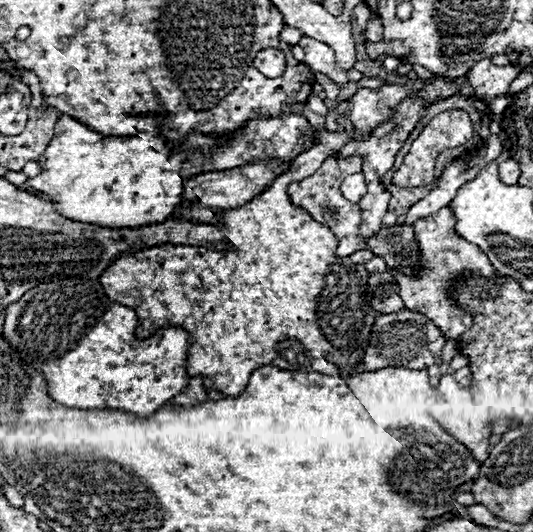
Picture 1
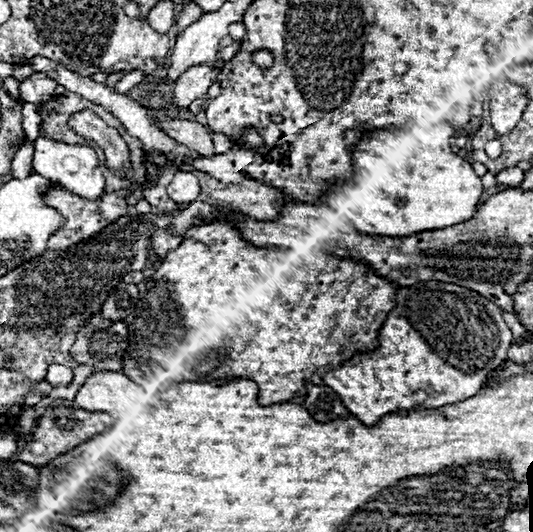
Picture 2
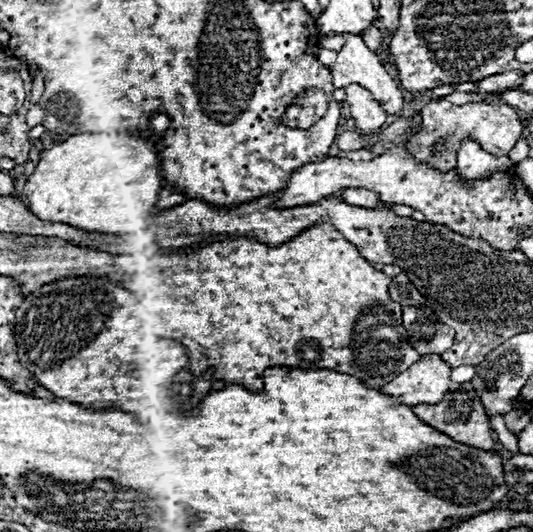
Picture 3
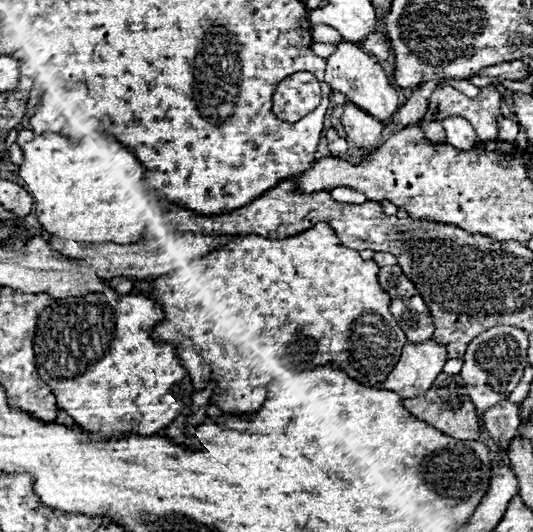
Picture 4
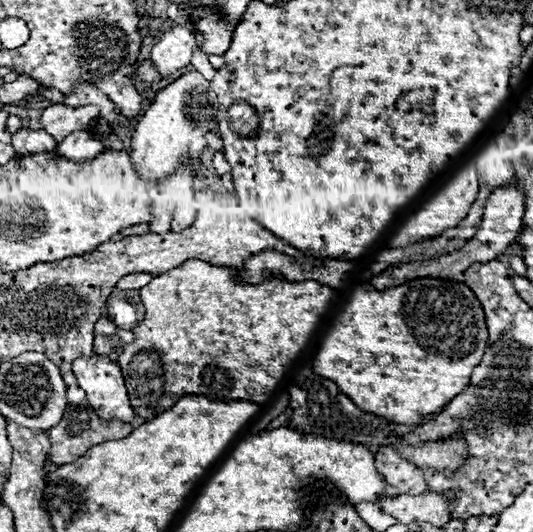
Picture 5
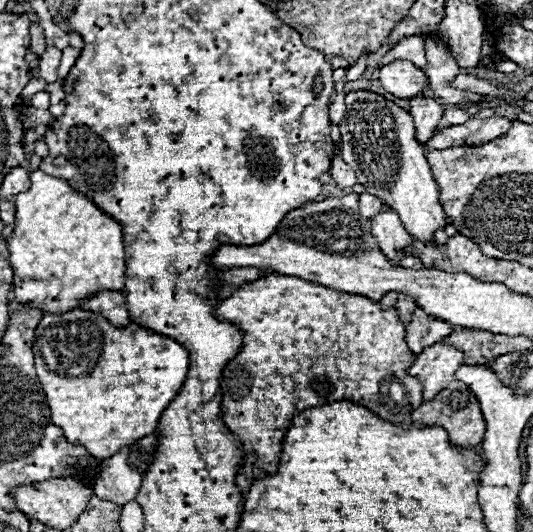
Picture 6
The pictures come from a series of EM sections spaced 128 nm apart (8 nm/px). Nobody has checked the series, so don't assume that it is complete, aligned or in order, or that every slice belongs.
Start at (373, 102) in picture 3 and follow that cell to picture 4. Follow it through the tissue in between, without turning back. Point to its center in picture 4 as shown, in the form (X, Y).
(361, 127)

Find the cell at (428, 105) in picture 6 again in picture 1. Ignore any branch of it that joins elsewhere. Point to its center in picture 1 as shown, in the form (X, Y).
(458, 17)

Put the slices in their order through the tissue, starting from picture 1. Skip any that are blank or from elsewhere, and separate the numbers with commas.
1, 2, 3, 4, 5, 6

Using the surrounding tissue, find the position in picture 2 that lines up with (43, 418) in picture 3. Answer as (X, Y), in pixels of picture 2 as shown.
(471, 425)

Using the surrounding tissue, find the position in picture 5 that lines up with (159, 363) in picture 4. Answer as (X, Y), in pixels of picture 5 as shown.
(338, 347)

